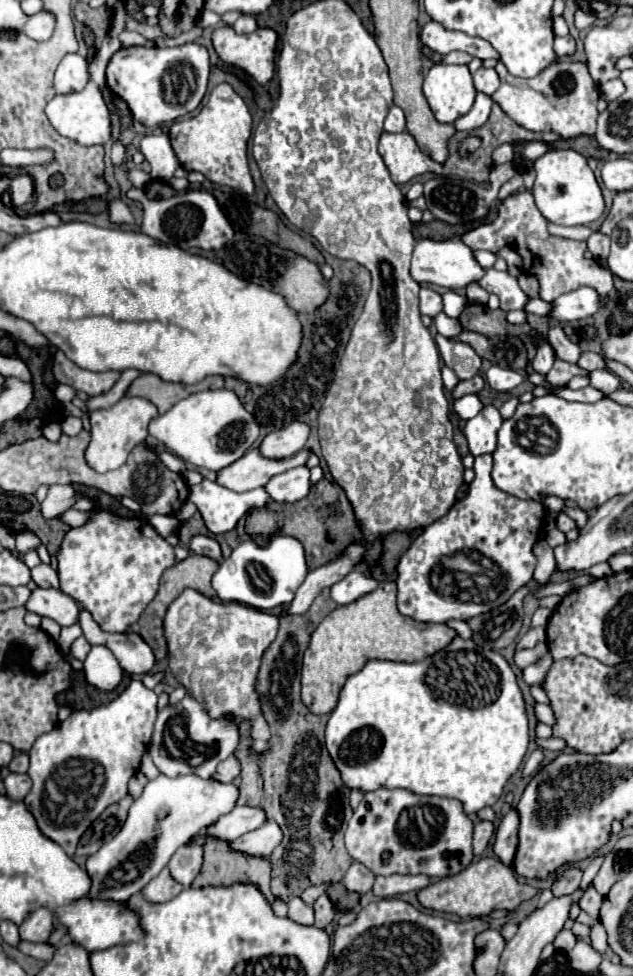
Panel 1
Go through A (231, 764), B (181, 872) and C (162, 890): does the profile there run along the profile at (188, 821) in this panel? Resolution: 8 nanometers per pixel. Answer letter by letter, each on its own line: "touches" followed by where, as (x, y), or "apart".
A: touches (222, 781)
B: touches (184, 843)
C: touches (152, 878)

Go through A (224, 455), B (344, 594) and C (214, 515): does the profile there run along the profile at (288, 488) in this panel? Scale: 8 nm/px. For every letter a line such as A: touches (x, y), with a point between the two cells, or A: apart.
A: apart
B: apart
C: touches (269, 495)

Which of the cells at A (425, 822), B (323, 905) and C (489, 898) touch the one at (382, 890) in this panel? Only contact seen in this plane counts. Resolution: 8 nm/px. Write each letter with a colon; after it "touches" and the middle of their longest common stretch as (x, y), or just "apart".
A: touches (405, 874)
B: apart
C: touches (426, 886)

